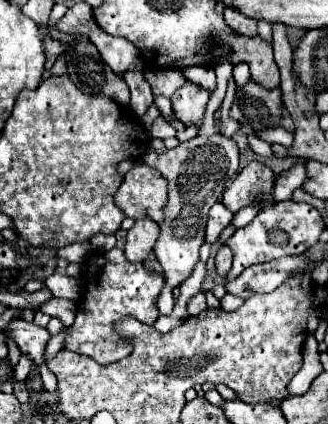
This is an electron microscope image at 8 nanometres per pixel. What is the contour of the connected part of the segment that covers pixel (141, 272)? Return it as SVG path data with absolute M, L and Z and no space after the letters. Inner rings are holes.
M112 248L104 254L94 254L84 262L84 298L78 306L76 320L68 330L68 338L64 342L64 348L86 354L94 358L100 364L110 364L116 360L122 360L132 352L130 341L116 334L112 330L112 324L120 316L134 316L142 324L152 326L158 318L156 298L162 290L164 278L158 272L152 272L144 264L134 264L126 258L124 250Z

